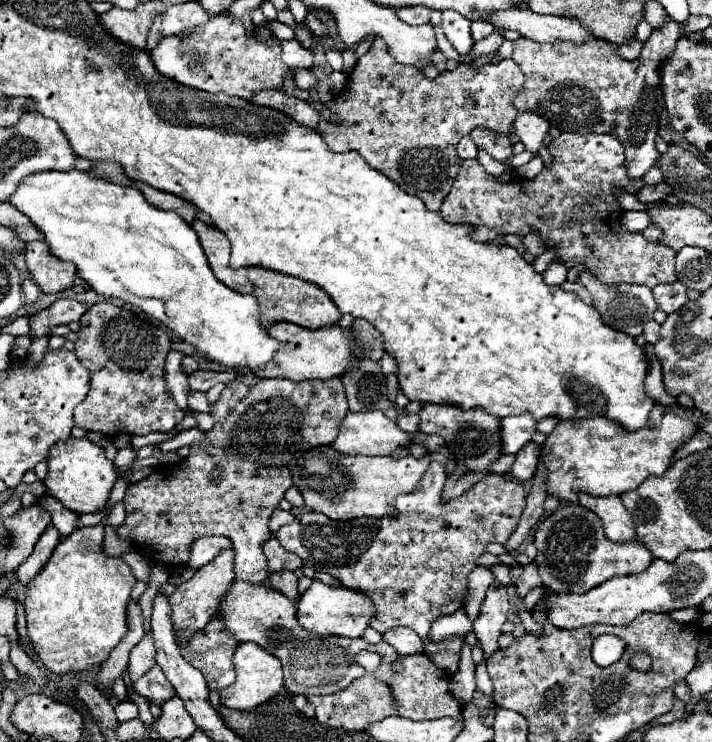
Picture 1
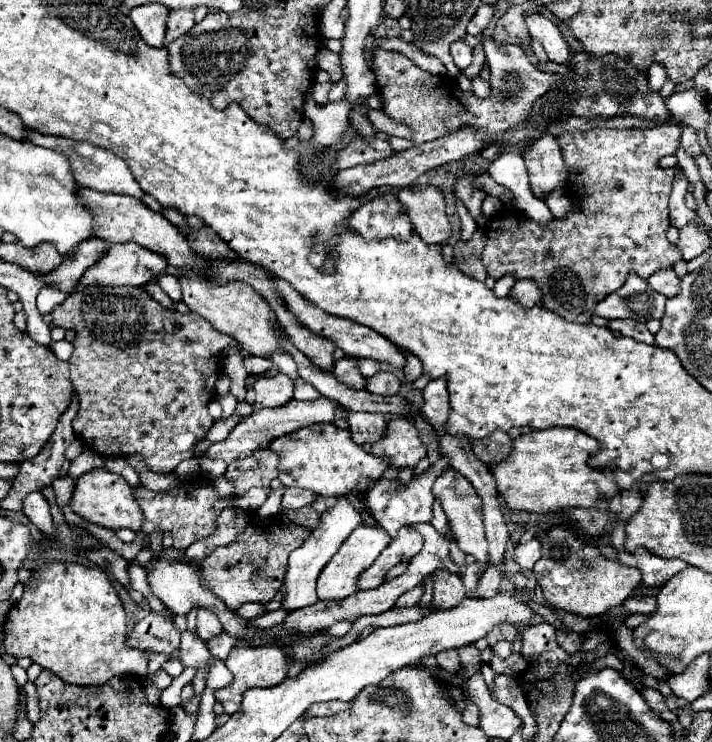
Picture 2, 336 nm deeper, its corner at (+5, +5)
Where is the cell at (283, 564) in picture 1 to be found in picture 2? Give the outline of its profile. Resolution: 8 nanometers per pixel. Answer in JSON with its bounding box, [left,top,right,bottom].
[199,517,309,611]

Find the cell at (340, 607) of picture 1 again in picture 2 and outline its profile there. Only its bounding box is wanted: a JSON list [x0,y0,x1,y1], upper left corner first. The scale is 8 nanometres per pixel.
[317,481,391,601]

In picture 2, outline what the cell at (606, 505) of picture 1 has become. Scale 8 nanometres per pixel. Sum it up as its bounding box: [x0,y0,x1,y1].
[617,549,689,589]

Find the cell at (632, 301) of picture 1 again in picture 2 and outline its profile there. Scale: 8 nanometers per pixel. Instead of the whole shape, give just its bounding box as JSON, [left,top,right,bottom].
[595,273,665,323]

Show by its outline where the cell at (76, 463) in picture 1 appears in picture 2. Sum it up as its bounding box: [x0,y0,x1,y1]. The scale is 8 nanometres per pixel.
[71,469,145,531]

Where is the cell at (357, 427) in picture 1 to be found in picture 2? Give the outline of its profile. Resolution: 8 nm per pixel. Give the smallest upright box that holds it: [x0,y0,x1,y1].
[371,417,427,469]

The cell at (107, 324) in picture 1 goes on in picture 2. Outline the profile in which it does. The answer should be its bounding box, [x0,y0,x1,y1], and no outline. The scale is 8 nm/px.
[51,285,239,473]

